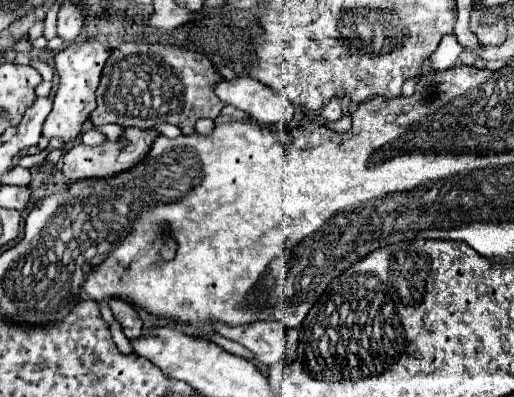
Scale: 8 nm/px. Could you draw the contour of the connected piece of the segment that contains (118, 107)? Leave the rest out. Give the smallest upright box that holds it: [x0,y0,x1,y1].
[90,43,224,135]

